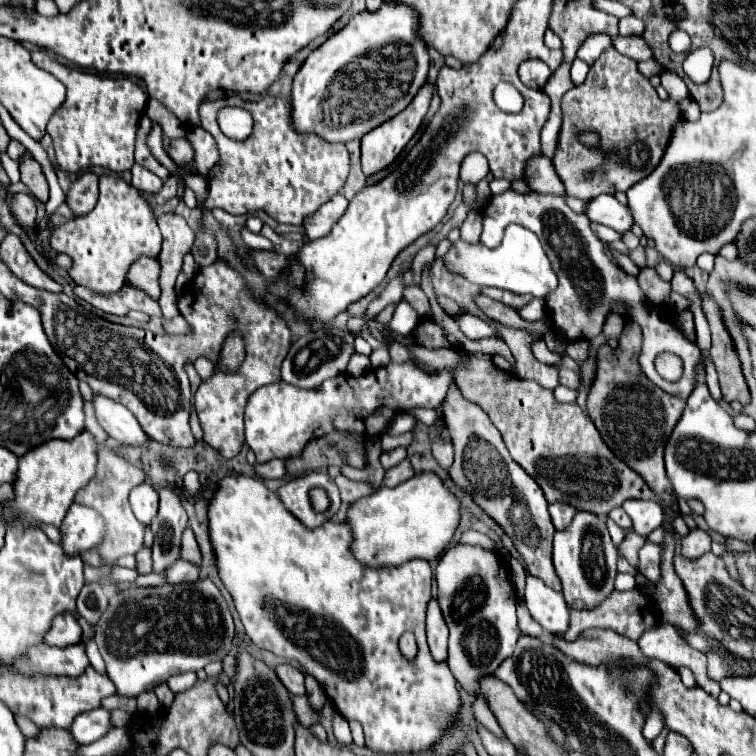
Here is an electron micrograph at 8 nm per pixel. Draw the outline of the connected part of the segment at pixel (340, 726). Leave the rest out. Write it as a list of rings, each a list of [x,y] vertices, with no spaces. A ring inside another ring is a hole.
[[[335,718],[333,720],[333,732],[335,732],[335,738],[339,740],[339,744],[343,746],[351,746],[351,730],[349,730],[349,724],[345,718]]]

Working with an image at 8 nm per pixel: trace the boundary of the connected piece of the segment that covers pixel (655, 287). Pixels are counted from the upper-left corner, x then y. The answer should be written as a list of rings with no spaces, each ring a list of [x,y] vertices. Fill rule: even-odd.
[[[641,268],[637,282],[645,294],[645,298],[655,306],[655,304],[667,304],[669,298],[669,282],[661,280],[659,274],[653,268]]]

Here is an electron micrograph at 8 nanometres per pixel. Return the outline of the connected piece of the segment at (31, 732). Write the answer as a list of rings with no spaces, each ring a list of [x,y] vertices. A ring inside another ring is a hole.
[[[17,716],[15,720],[17,720],[17,724],[19,724],[19,730],[21,730],[27,738],[37,738],[39,728],[37,728],[31,720],[25,720],[25,718],[21,718],[21,716]]]

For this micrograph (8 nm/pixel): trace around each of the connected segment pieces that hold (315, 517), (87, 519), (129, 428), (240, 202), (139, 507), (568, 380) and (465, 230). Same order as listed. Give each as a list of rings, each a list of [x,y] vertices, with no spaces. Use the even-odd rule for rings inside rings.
[[[311,472],[299,478],[293,478],[289,482],[285,482],[279,488],[279,498],[285,504],[285,508],[297,518],[301,520],[307,528],[317,528],[323,522],[327,522],[341,506],[339,500],[339,490],[335,486],[335,482],[323,474],[323,472]],[[321,488],[325,490],[327,498],[329,498],[329,506],[323,512],[317,512],[313,508],[313,500],[311,500],[311,490]]]
[[[71,504],[59,530],[63,534],[61,546],[65,548],[65,554],[75,556],[81,550],[95,548],[101,542],[101,532],[105,530],[105,526],[101,516],[91,508]]]
[[[95,394],[93,404],[97,412],[97,422],[109,436],[129,446],[149,444],[149,436],[143,432],[137,418],[123,404],[107,396],[101,396],[101,394]]]
[[[237,96],[203,102],[201,126],[211,132],[219,148],[219,164],[209,174],[209,196],[203,210],[221,208],[229,214],[267,212],[273,220],[301,226],[305,218],[313,216],[325,202],[329,202],[345,184],[349,174],[349,152],[345,144],[329,144],[313,134],[299,134],[289,120],[289,102],[263,96],[257,102],[241,100]],[[227,106],[241,106],[253,116],[253,132],[247,140],[227,138],[217,124],[217,112]]]
[[[139,484],[137,488],[133,488],[131,496],[129,496],[129,502],[131,502],[131,510],[135,514],[135,518],[149,526],[151,520],[157,516],[157,506],[159,506],[159,496],[157,492],[153,490],[151,484]]]
[[[559,368],[559,384],[567,386],[567,388],[577,388],[579,386],[579,376],[573,370]]]
[[[469,212],[461,226],[461,240],[467,244],[475,244],[481,236],[481,216],[479,212]]]

